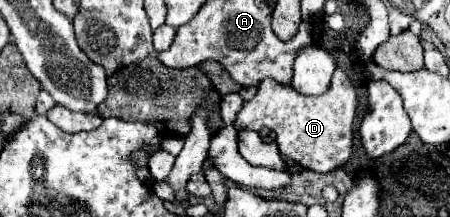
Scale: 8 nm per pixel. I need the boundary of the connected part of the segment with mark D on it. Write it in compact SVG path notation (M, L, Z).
M338 67L332 75L330 87L318 97L306 97L290 85L282 85L266 77L258 85L254 99L244 103L238 115L238 129L260 131L268 127L276 133L276 143L286 161L298 163L316 173L328 173L350 159L353 144L353 123L358 103L356 88L348 75Z

